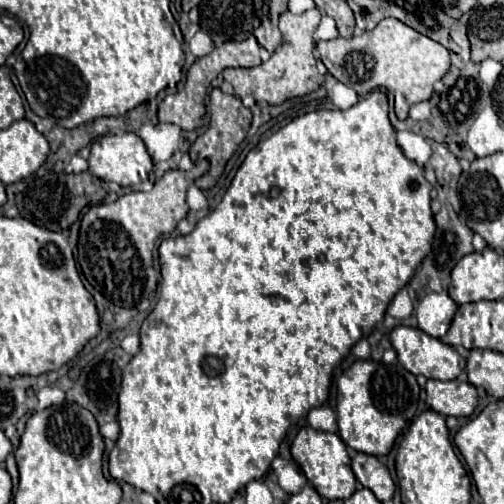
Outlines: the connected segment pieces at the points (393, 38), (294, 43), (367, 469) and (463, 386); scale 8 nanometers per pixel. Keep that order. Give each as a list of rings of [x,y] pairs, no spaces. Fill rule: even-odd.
[[[383,18],[373,30],[361,36],[335,38],[329,42],[317,42],[317,52],[327,70],[343,84],[353,88],[359,96],[375,88],[385,88],[395,96],[395,114],[405,120],[411,104],[429,100],[433,84],[441,80],[449,70],[449,50],[439,42],[415,32],[397,18]]]
[[[313,8],[313,10],[307,10],[307,12],[303,12],[303,14],[291,14],[291,12],[285,12],[283,16],[281,16],[281,20],[279,20],[279,28],[281,28],[281,34],[283,34],[283,44],[271,54],[271,58],[267,60],[267,62],[263,62],[263,64],[259,64],[259,66],[255,66],[255,68],[227,68],[227,70],[223,70],[223,76],[225,76],[225,80],[233,86],[233,90],[235,90],[235,96],[247,96],[247,94],[251,94],[257,102],[267,102],[267,104],[283,104],[285,100],[289,100],[289,98],[297,98],[297,96],[305,96],[305,94],[309,94],[309,92],[313,92],[313,90],[317,90],[321,84],[324,82],[324,76],[317,72],[317,60],[315,60],[315,56],[313,56],[313,32],[315,32],[315,28],[319,26],[319,20],[321,20],[321,14],[319,14],[319,10],[317,8]]]
[[[355,454],[353,462],[351,462],[351,468],[353,468],[357,480],[365,488],[369,488],[377,496],[377,500],[385,502],[385,500],[393,498],[395,482],[393,482],[387,466],[381,464],[375,456],[371,456],[371,454]]]
[[[427,380],[427,404],[443,416],[471,416],[477,408],[477,390],[469,382],[459,380]]]

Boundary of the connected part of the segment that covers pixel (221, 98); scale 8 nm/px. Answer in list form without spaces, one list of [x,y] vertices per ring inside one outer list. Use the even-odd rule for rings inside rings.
[[[213,88],[213,92],[211,92],[211,122],[209,122],[209,128],[191,146],[191,154],[199,154],[199,156],[203,156],[203,158],[207,158],[211,162],[211,168],[203,176],[203,180],[197,180],[197,186],[201,190],[211,188],[217,182],[217,178],[223,174],[227,160],[233,156],[237,146],[245,140],[249,124],[251,124],[251,112],[247,108],[243,108],[241,100],[235,98],[235,96],[225,96],[219,88]]]

